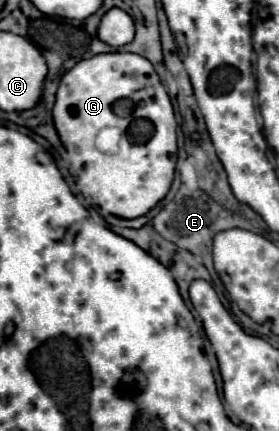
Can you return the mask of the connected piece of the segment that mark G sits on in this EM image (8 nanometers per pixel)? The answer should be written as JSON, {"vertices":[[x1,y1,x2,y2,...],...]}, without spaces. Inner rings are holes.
{"vertices":[[112,52,80,60,60,78,52,118,66,150,68,142,84,144,76,146,74,174,84,192,106,212,120,218,138,218,168,194,178,152,178,124,172,102,154,66,144,56],[136,120,148,122,148,144,120,146,120,152,114,156,102,154,94,148,94,138,102,128,118,126,128,132]]}

